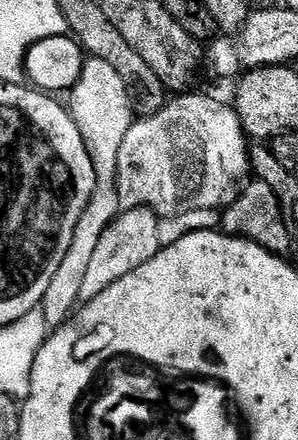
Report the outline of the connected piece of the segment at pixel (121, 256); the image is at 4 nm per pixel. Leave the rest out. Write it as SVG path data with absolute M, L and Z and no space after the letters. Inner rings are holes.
M138 208L124 209L115 221L109 223L102 239L98 239L98 248L90 258L80 291L81 302L87 303L98 295L102 295L102 291L106 291L110 283L118 283L118 279L130 275L130 271L138 271L142 263L150 263L150 259L154 259L154 255L160 253L162 248L158 243L160 222L161 218L149 209Z

